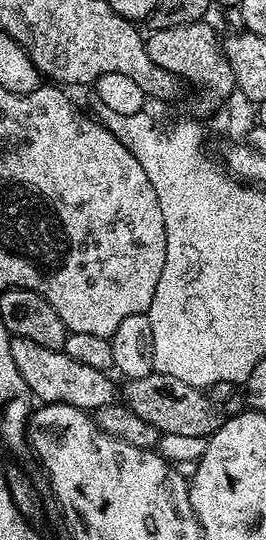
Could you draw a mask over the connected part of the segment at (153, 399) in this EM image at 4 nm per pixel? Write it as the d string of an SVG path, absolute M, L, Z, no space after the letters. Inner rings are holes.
M149 373L144 379L129 379L126 386L121 386L120 397L126 406L140 419L152 423L159 434L172 436L192 436L209 438L211 433L218 430L220 424L220 409L217 404L206 398L207 394L201 389L188 383L180 383L180 379L172 379L172 375Z

